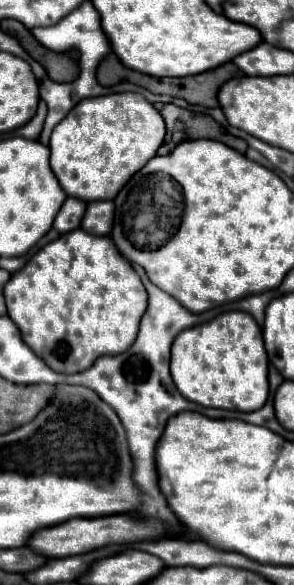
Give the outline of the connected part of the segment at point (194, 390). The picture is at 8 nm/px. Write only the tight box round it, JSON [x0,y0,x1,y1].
[171,311,269,413]

